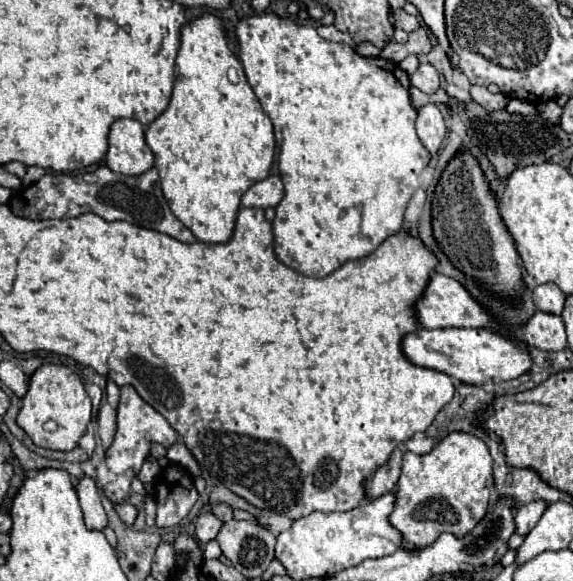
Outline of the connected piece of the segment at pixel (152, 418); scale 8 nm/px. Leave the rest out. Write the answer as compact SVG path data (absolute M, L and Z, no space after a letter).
M131 385L121 387L119 405L117 405L117 431L115 437L107 449L107 467L117 477L115 481L103 485L103 493L109 501L123 501L131 491L131 481L139 473L143 461L149 457L151 443L161 443L163 447L171 447L177 441L175 429L165 421L163 415L159 415L149 403L145 403L139 393Z

